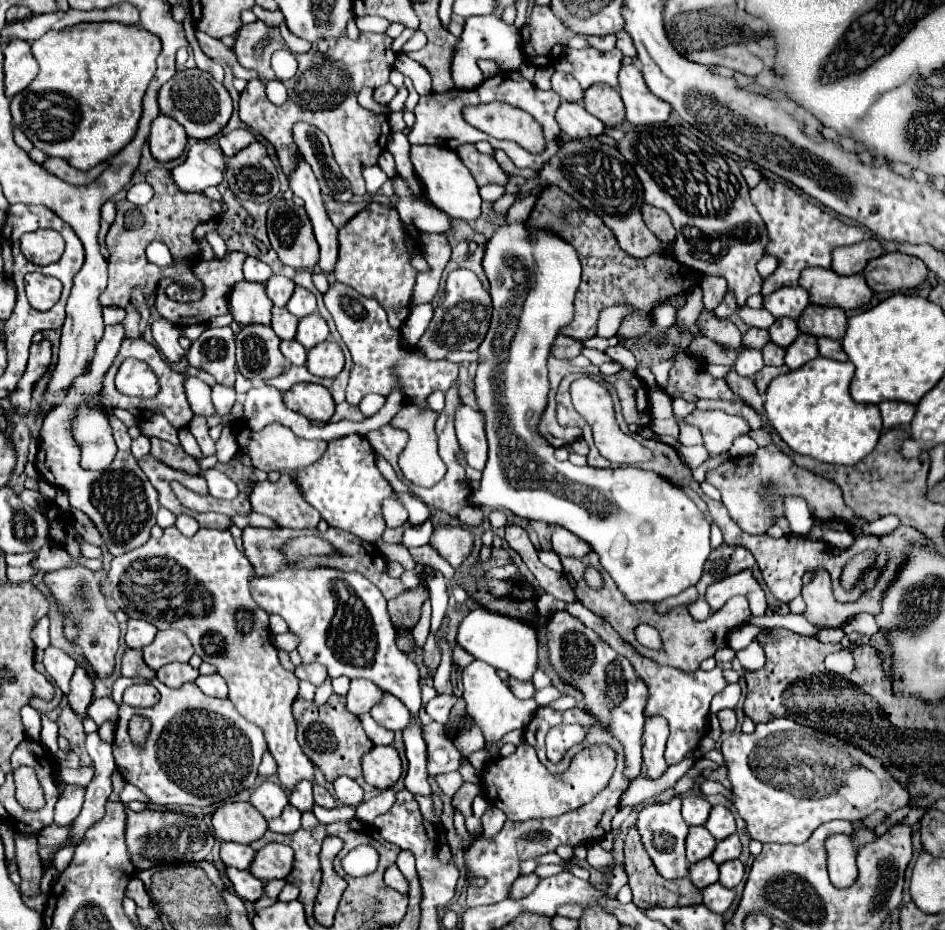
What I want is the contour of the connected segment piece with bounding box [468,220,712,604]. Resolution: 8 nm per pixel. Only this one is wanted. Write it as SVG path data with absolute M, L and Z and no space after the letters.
M502 220L502 224L494 230L494 234L490 236L490 240L484 246L484 256L482 256L482 268L484 274L490 282L490 298L492 298L492 318L490 318L490 328L488 334L484 338L484 342L478 348L480 360L478 360L478 370L476 370L476 378L474 378L474 392L478 398L478 406L482 410L482 414L486 416L486 436L488 436L488 462L486 468L482 472L482 480L480 486L476 490L472 490L468 502L470 506L478 506L478 508L490 508L490 510L510 510L516 516L528 518L528 520L542 520L548 524L560 524L566 530L570 530L572 534L580 536L582 540L586 540L592 550L600 556L600 564L604 566L604 570L612 576L612 580L616 582L616 586L624 592L624 596L630 602L660 602L664 598L676 596L682 590L686 590L688 586L694 586L700 576L702 576L702 566L710 554L710 524L704 518L704 514L696 508L696 504L682 492L682 488L678 488L676 484L672 484L670 480L658 476L656 472L650 470L640 470L634 466L622 466L622 468L614 468L614 470L600 470L600 468L590 468L590 466L574 466L572 462L558 462L554 458L554 446L550 446L546 442L546 438L536 430L536 424L540 420L540 412L544 412L544 404L546 404L546 396L548 396L548 368L546 368L546 360L550 356L550 346L554 342L554 338L560 334L560 330L572 320L572 302L574 302L574 294L578 290L580 284L580 274L582 274L582 264L578 258L578 252L572 244L568 244L562 236L558 236L556 232L548 230L548 228L532 228L526 222L506 222Z

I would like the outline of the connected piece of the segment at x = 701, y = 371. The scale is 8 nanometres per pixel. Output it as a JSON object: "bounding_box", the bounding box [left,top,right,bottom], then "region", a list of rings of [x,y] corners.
{"bounding_box":[666,350,734,402],"region":[[[682,350],[678,354],[674,354],[674,366],[670,368],[670,378],[668,378],[668,388],[666,388],[666,394],[670,394],[672,398],[680,396],[684,400],[690,400],[690,402],[696,402],[700,398],[734,398],[728,382],[724,378],[714,378],[706,372],[706,366],[694,356],[690,354],[688,350]]]}

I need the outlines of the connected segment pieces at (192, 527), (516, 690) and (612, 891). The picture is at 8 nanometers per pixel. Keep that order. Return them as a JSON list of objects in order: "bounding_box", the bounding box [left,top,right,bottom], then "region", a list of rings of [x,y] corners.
[{"bounding_box":[176,516,198,536],"region":[[[178,516],[176,518],[176,528],[184,534],[184,536],[194,536],[198,532],[198,522],[192,516]]]},{"bounding_box":[506,678,534,700],"region":[[[508,678],[506,684],[508,684],[508,688],[512,690],[512,694],[514,694],[516,698],[528,700],[528,698],[534,696],[534,686],[532,686],[532,682],[518,682],[518,680],[514,680],[514,678]]]},{"bounding_box":[598,862,626,898],"region":[[[614,862],[612,864],[612,868],[610,868],[610,872],[612,872],[612,880],[610,880],[610,888],[602,888],[602,886],[598,886],[606,896],[612,896],[612,898],[616,898],[616,892],[626,884],[626,876],[624,876],[624,870],[622,868],[618,868],[618,864]]]}]

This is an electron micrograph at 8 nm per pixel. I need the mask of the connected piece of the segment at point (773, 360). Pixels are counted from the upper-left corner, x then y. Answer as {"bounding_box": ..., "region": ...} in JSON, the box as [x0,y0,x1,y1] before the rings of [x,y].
{"bounding_box":[762,342,786,366],"region":[[[768,342],[764,348],[762,348],[762,356],[764,356],[764,364],[766,366],[782,366],[784,364],[784,354],[786,350]]]}

